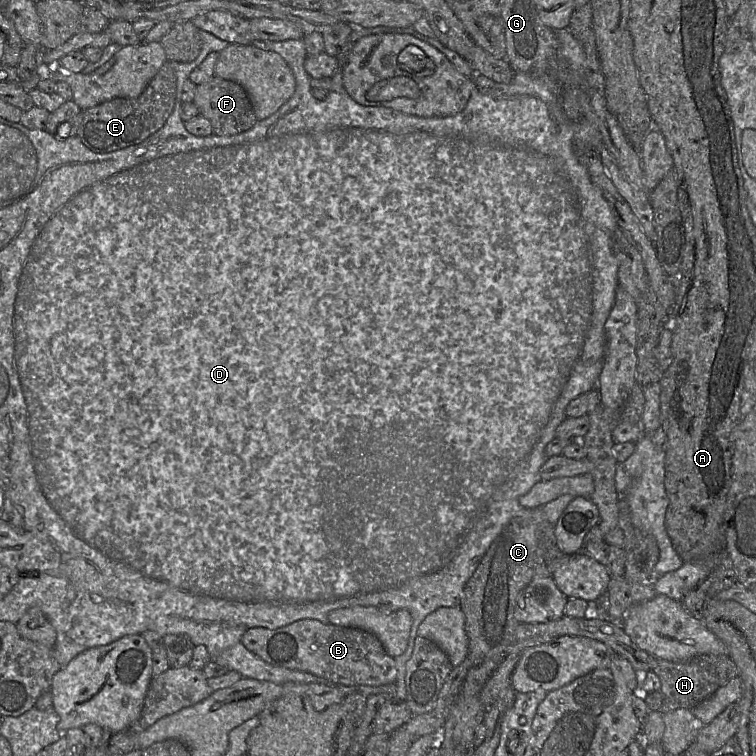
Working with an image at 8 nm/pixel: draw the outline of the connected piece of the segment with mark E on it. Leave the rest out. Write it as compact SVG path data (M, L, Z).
M166 61L137 98L114 98L84 111L77 137L96 153L111 153L141 143L167 122L173 113L177 95L177 78Z

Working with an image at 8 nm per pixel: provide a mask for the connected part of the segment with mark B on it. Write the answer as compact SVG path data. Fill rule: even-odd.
M302 619L278 629L251 628L242 636L241 642L248 650L270 665L308 672L329 680L333 685L382 686L395 684L397 680L394 658L387 654L374 634L357 628L323 624L316 619Z

